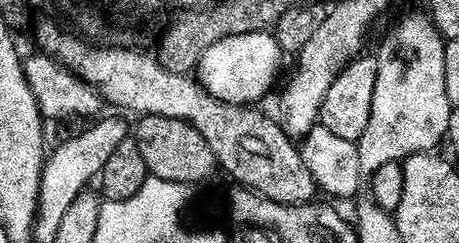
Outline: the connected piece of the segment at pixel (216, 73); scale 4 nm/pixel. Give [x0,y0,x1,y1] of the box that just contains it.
[195,31,285,106]

